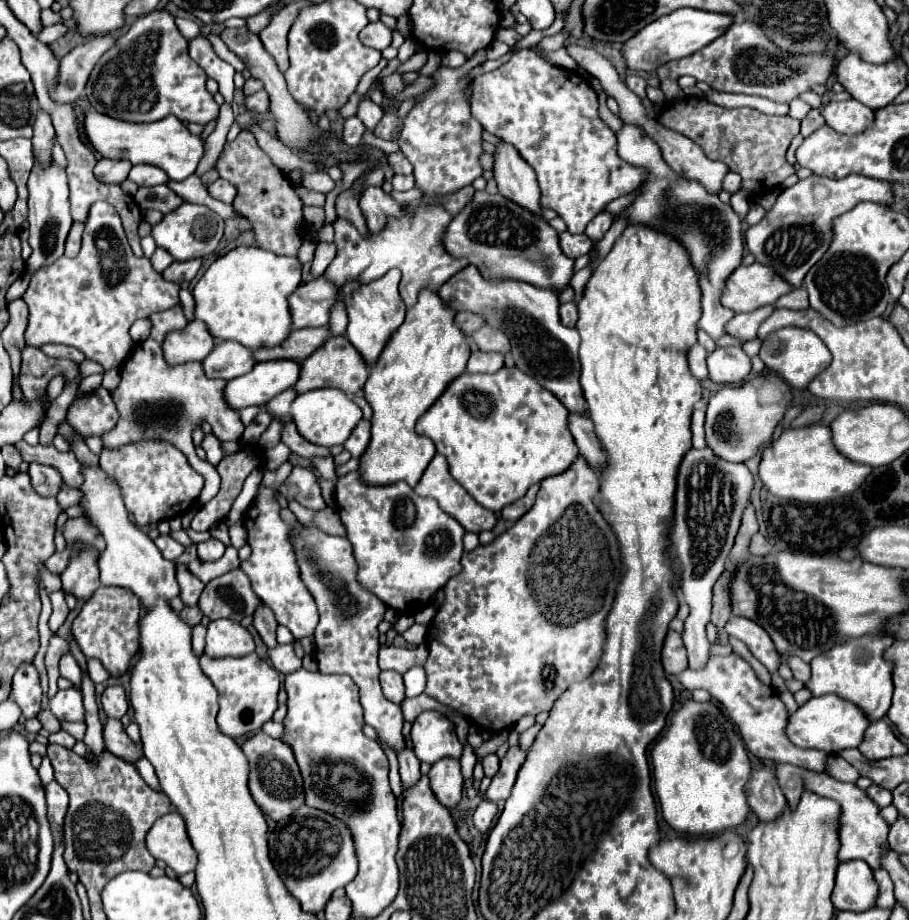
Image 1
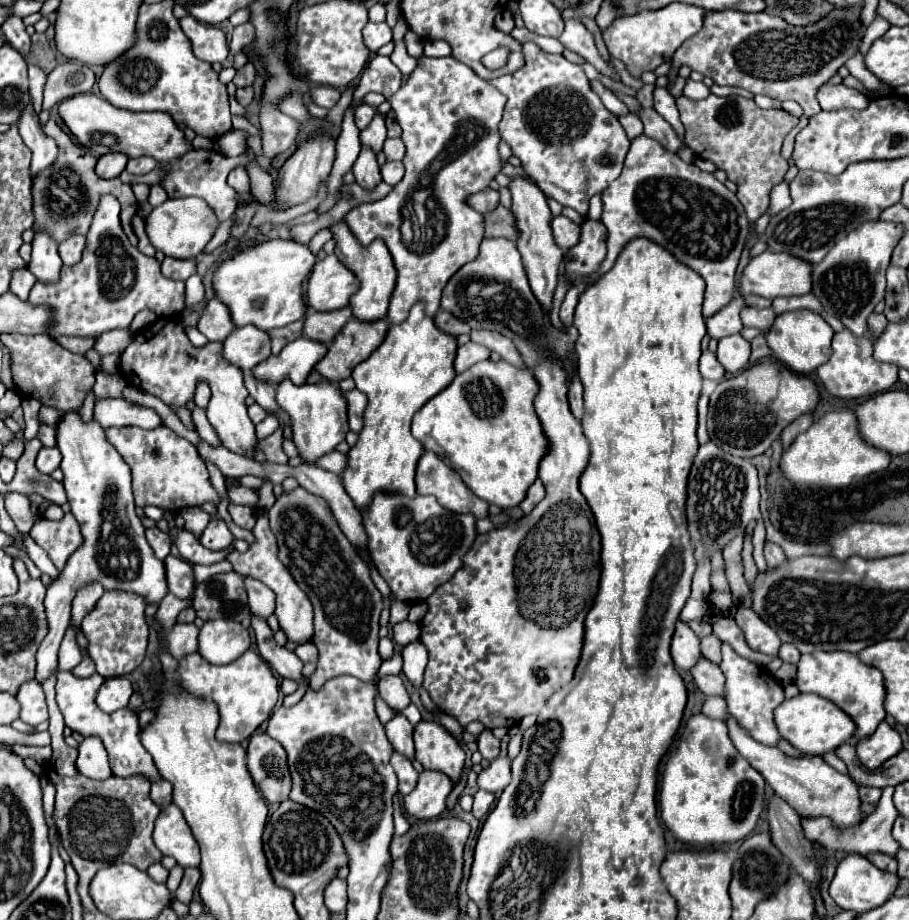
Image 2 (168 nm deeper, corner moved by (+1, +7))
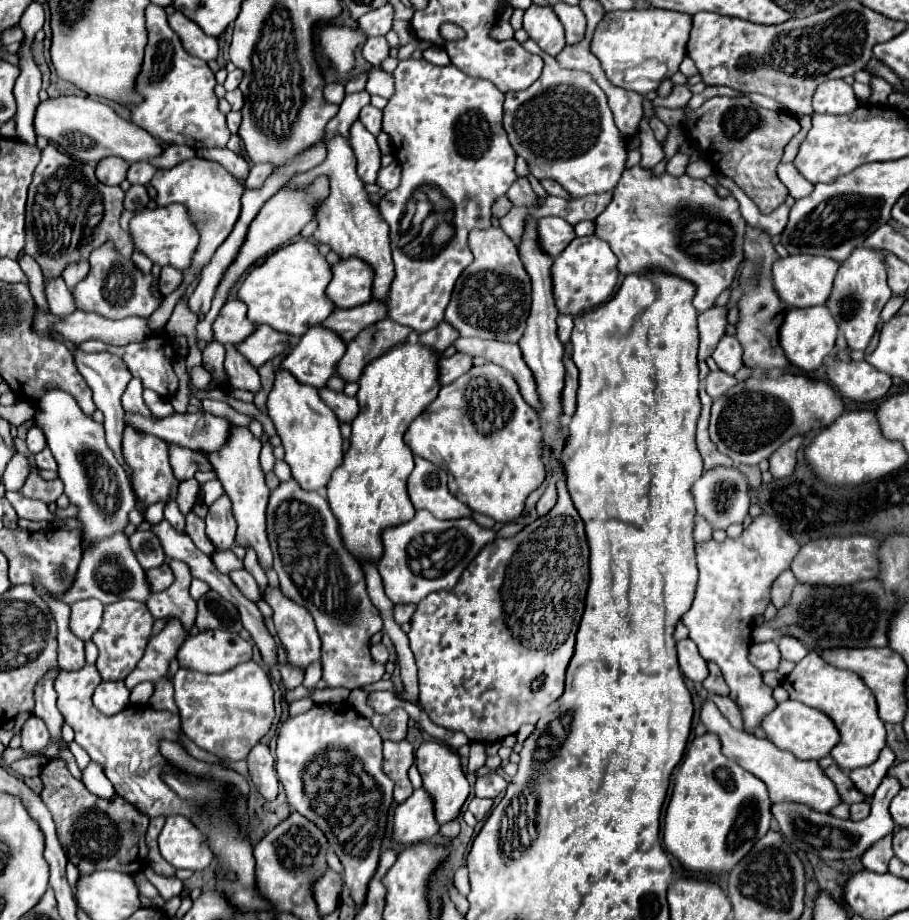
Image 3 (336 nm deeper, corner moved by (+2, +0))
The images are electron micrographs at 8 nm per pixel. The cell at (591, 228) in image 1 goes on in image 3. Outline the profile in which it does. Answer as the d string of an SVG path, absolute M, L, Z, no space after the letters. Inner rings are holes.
M577 237L571 241L571 245L553 259L551 265L551 283L553 283L553 297L559 313L579 315L585 311L591 311L593 307L603 305L617 287L617 257L605 245L605 241L591 237Z

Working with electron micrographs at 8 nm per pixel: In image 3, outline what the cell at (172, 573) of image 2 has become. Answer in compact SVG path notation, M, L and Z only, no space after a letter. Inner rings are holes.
M161 565L157 569L145 571L145 579L147 579L151 591L163 591L173 583L173 571L169 565Z

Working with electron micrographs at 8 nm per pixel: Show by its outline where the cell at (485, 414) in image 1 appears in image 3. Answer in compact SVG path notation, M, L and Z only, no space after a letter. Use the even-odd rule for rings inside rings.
M495 363L471 367L453 383L441 387L437 399L409 425L405 443L415 455L425 457L439 467L447 467L449 491L453 497L463 501L471 511L487 515L499 523L509 523L521 517L525 499L545 479L543 431L539 417L535 409L523 401L513 377Z

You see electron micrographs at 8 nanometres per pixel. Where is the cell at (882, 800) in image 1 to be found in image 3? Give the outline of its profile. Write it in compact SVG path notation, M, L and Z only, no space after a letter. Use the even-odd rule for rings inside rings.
M867 801L851 805L851 807L849 807L849 819L851 819L851 821L861 821L861 819L865 819L865 817L869 815L869 807L871 807L871 805L869 805Z

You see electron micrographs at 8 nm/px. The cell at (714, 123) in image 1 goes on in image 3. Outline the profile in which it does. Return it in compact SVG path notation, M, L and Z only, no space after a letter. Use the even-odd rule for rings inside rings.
M711 97L707 99L697 111L685 107L687 111L687 131L689 135L697 141L701 155L707 159L711 157L713 165L719 167L721 165L721 173L731 177L759 207L761 213L771 213L775 211L779 205L785 203L789 191L787 187L781 183L781 179L777 177L777 165L781 163L783 157L783 149L785 145L793 139L793 135L799 133L799 123L797 119L787 113L787 111L769 111L759 107L757 103L753 103L749 97Z

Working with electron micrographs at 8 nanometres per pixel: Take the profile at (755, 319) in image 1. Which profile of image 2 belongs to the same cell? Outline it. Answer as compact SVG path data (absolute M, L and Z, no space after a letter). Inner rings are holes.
M736 296L726 308L722 308L718 314L714 314L714 318L706 320L708 326L708 334L712 338L722 338L722 336L732 336L732 334L740 334L742 320L740 320L740 312L746 308L746 302L742 296Z

